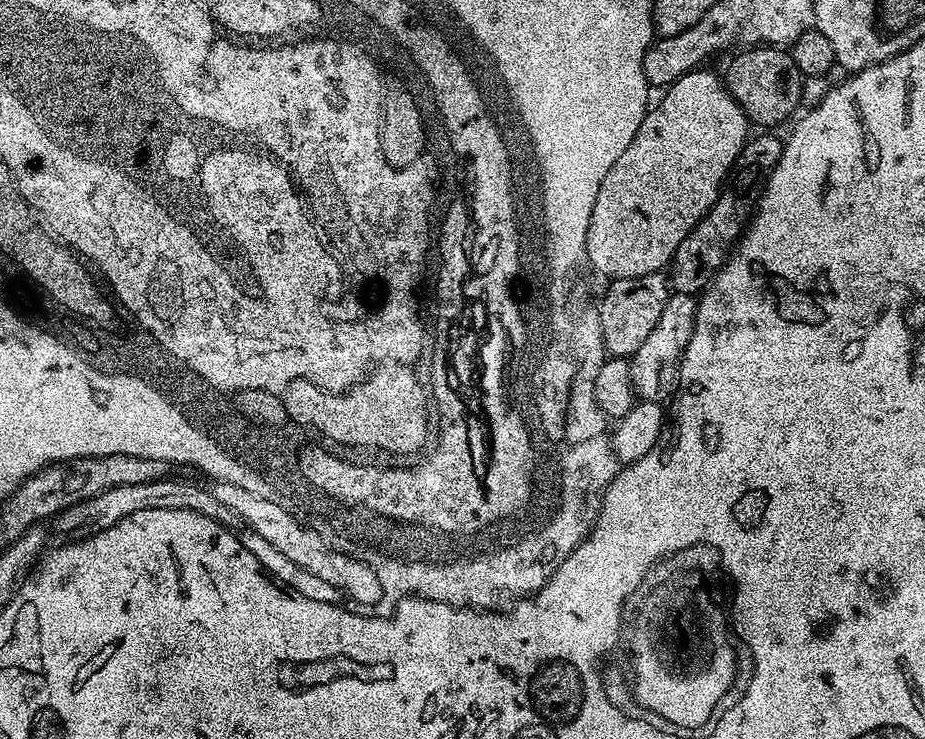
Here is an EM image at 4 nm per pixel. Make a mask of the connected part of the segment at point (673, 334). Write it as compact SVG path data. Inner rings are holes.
M672 292L666 306L662 306L662 318L658 318L658 326L650 330L642 346L639 346L637 352L630 357L628 368L632 390L640 400L663 405L673 395L680 379L680 360L696 325L696 301L697 297Z

